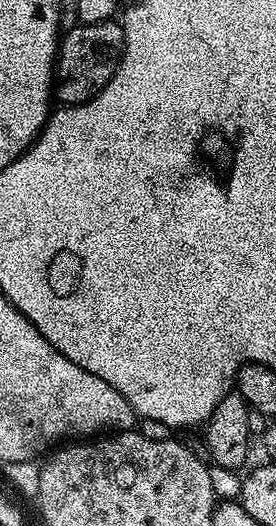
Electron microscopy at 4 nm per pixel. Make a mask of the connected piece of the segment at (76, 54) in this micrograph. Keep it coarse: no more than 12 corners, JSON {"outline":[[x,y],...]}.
{"outline":[[118,20],[62,34],[53,93],[92,101],[123,59]]}

